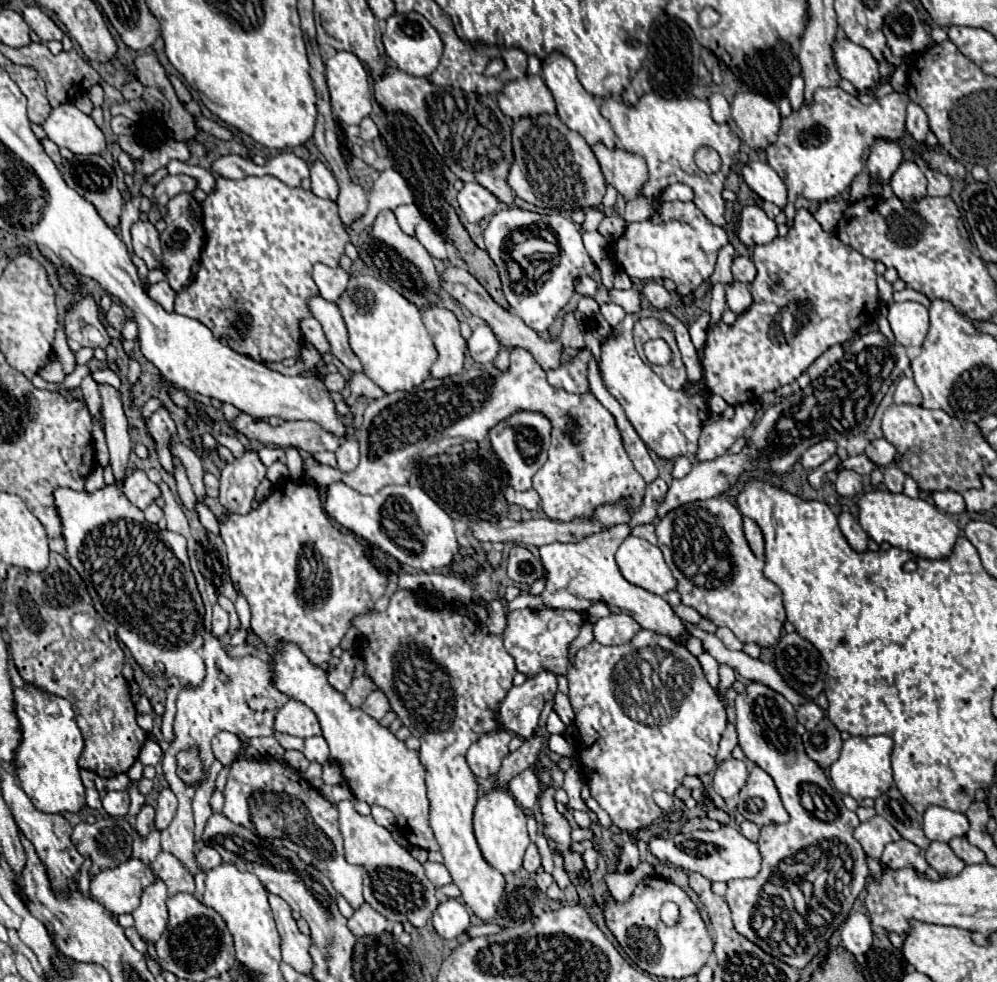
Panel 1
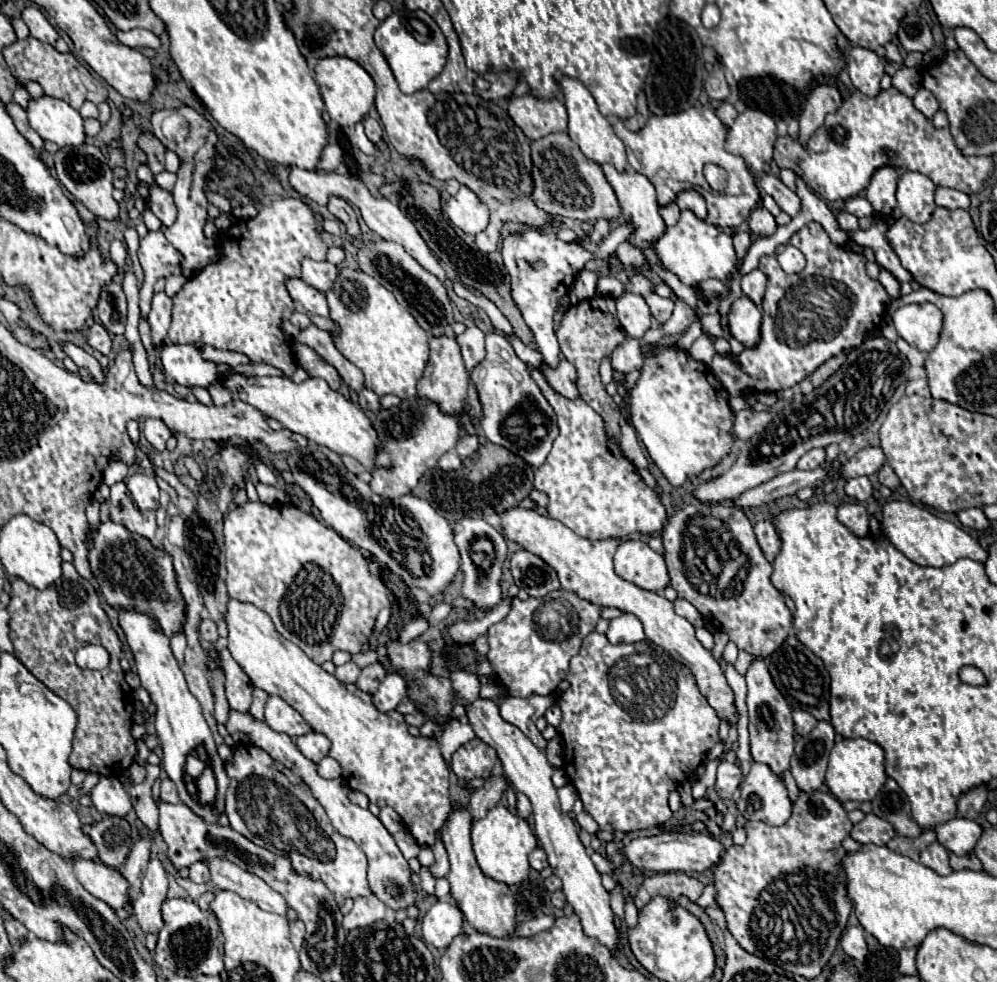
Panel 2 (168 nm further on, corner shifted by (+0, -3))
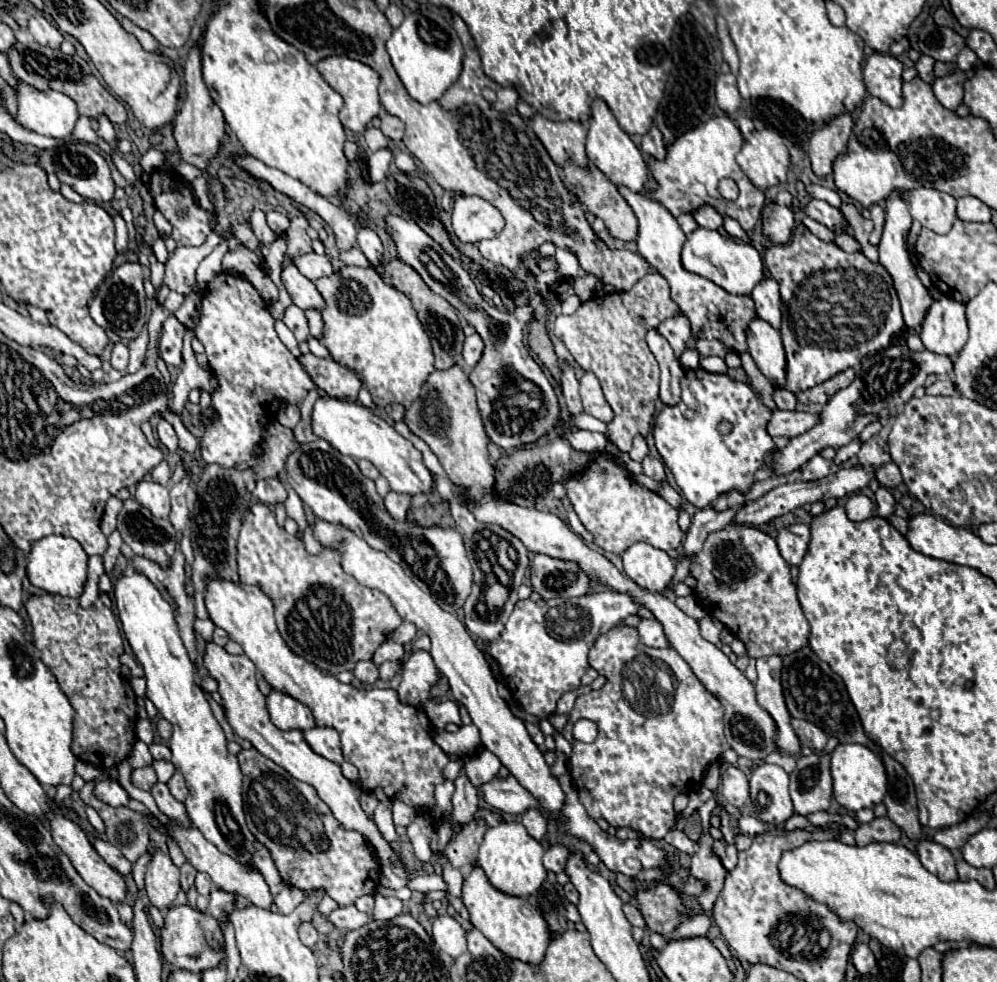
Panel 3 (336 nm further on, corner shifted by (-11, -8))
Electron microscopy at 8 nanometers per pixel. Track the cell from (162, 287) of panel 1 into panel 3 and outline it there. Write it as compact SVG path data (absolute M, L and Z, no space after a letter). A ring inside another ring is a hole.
M167 318L163 322L161 340L159 340L159 356L167 362L167 366L181 366L183 364L183 334L185 326L177 318Z

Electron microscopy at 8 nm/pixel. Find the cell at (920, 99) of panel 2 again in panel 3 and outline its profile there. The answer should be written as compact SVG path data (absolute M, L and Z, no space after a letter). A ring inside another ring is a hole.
M969 68L969 70L957 70L949 76L943 76L943 78L935 78L933 82L933 90L935 90L935 96L937 100L949 108L949 110L955 110L961 102L963 102L963 80L969 80L971 76L975 76L975 68Z

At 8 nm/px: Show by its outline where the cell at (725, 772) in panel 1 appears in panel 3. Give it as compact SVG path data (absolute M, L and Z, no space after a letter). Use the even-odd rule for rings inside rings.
M727 766L721 774L723 796L729 804L741 808L749 800L749 782L747 776L737 766Z

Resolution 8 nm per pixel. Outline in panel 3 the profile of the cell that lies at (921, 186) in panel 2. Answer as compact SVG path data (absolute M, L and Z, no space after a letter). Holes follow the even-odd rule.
M917 188L909 196L911 216L937 234L947 234L957 220L957 200L935 188Z

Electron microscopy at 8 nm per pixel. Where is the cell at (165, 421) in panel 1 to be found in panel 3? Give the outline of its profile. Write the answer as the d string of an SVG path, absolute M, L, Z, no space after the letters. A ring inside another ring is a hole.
M159 420L157 434L159 434L159 440L161 440L171 452L175 452L175 450L179 448L179 444L177 444L177 434L175 434L173 426L171 426L167 420Z

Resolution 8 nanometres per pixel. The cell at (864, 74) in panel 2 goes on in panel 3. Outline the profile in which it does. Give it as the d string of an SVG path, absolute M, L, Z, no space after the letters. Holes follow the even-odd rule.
M875 52L867 58L863 66L863 80L867 92L871 96L877 96L891 108L899 108L903 104L901 74L903 74L903 64L889 54Z

